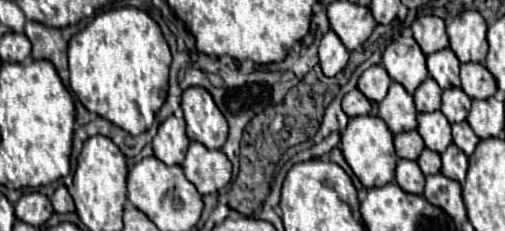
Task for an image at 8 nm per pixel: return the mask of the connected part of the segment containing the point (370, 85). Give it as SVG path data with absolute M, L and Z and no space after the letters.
M371 66L359 76L359 90L371 100L381 102L387 96L387 90L391 86L391 78L383 66Z

